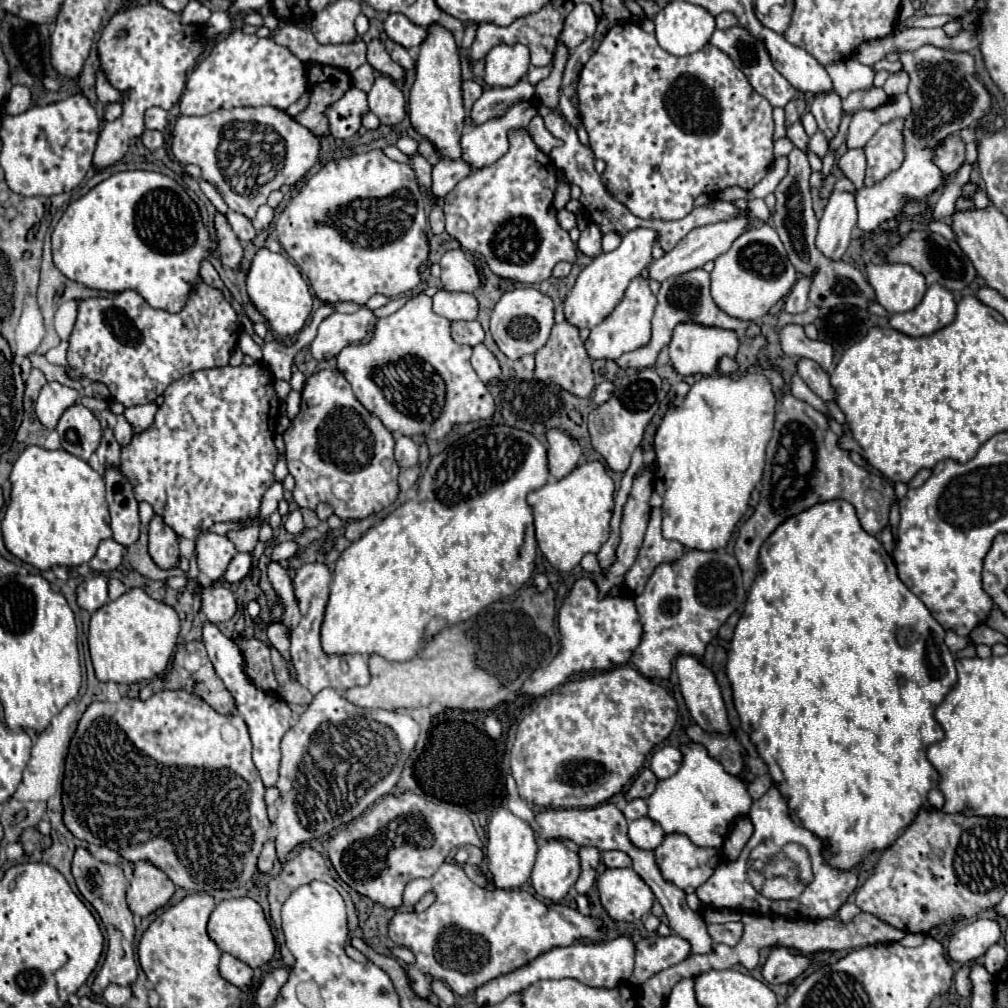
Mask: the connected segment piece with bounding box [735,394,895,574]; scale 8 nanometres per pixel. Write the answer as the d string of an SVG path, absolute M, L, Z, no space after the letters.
M787 394L781 404L777 404L777 420L773 436L767 444L759 504L755 506L753 516L739 528L739 538L735 542L735 558L741 570L745 574L757 574L757 554L761 542L765 542L765 538L769 538L769 534L785 522L785 518L793 518L793 514L801 514L801 510L809 510L809 506L831 500L851 502L857 510L861 528L871 536L879 536L889 524L889 510L895 502L895 490L887 478L857 466L849 458L849 452L839 448L837 434L831 432L827 418L821 412Z

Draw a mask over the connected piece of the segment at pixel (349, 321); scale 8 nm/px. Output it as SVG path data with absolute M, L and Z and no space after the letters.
M363 306L359 312L355 314L329 314L317 330L315 340L311 342L309 350L313 354L315 360L327 360L337 356L345 346L359 342L365 332L367 336L373 334L377 318L373 316L373 312Z

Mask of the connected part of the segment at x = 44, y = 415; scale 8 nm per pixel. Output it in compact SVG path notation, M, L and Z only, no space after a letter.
M47 382L41 392L39 398L35 402L35 412L41 420L43 426L47 428L55 428L61 414L75 404L75 400L79 398L79 392L73 388L67 388L59 382Z

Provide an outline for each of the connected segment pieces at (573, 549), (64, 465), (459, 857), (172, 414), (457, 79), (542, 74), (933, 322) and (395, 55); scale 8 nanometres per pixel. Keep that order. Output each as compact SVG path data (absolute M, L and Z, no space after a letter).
M593 460L593 462L579 464L569 476L565 476L561 480L549 480L543 488L539 488L527 496L527 504L533 508L537 546L555 570L561 570L561 572L573 570L587 552L597 552L607 542L607 538L611 534L609 522L613 516L613 508L615 508L613 494L615 494L615 484L613 484L611 476L607 474L607 470L601 462Z
M53 430L43 448L27 446L21 452L11 470L11 502L1 526L7 550L39 570L55 564L85 564L97 552L99 542L111 538L103 476L85 460L57 448L61 440Z
M459 848L453 860L445 862L437 874L429 878L437 900L427 910L397 912L389 922L391 940L397 946L409 948L417 958L417 962L407 970L417 996L427 998L431 978L439 978L455 994L467 996L485 982L521 968L551 948L571 946L581 938L589 942L603 940L605 932L599 918L583 916L563 904L547 906L525 890L481 888L467 878L461 866L463 862L465 848Z
M263 364L199 370L169 384L163 398L165 402L159 406L151 428L135 434L131 444L121 448L121 474L133 486L135 498L149 502L177 536L191 540L215 522L255 516L263 492L273 484L273 466L279 460L273 444L279 400L271 372Z
M433 24L427 30L425 42L421 42L417 56L417 76L409 94L409 118L413 128L431 140L441 156L453 160L461 158L459 138L465 128L465 110L461 98L461 64L455 36L441 24Z
M551 64L549 66L543 66L543 68L535 68L535 66L529 66L529 72L527 72L527 80L535 86L537 82L541 82L543 78L547 78L551 72Z
M929 286L921 304L909 312L893 314L889 324L907 336L927 336L949 326L957 316L957 302L945 286Z
M387 40L387 52L389 52L391 58L393 58L399 66L403 66L405 70L411 70L411 68L415 66L415 60L409 56L409 52L407 52L401 44L397 44L397 42L393 42L393 40Z

